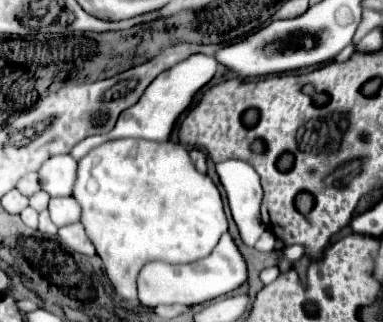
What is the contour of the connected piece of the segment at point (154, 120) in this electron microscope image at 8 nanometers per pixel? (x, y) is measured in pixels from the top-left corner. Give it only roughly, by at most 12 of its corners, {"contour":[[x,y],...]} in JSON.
{"contour":[[191,54],[161,72],[115,128],[69,152],[103,142],[165,142],[193,96],[213,78],[213,56]]}

